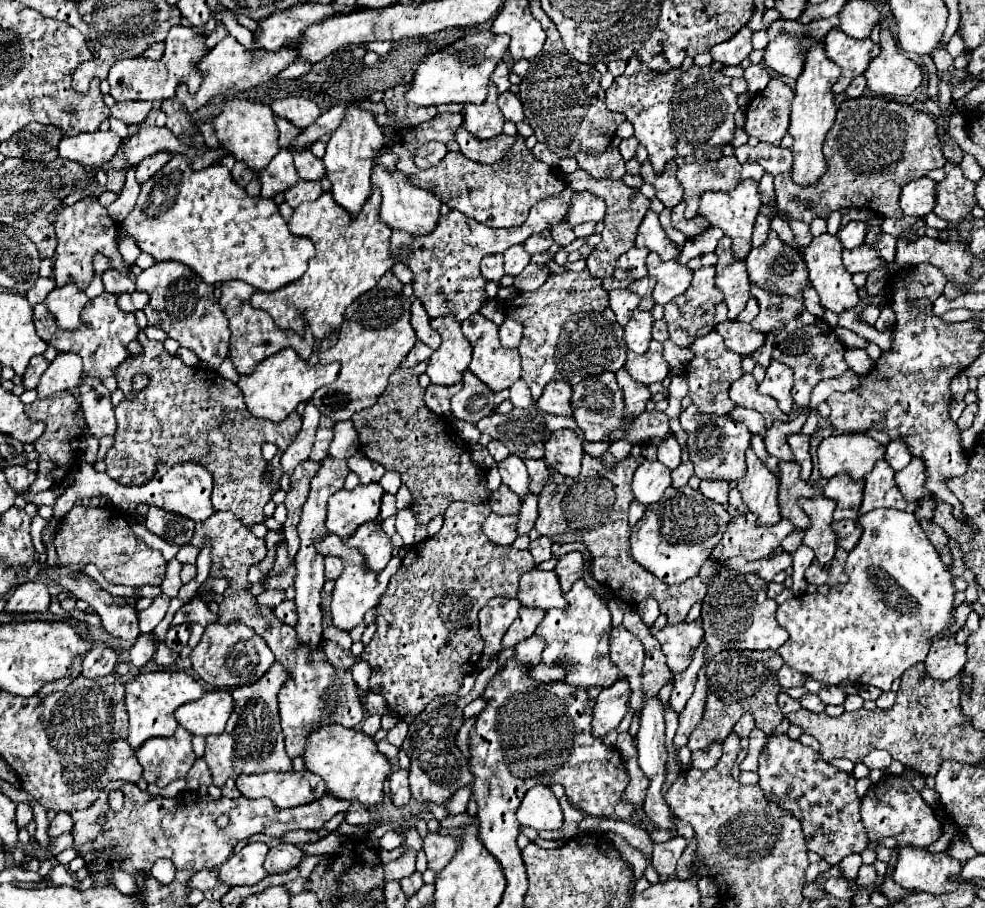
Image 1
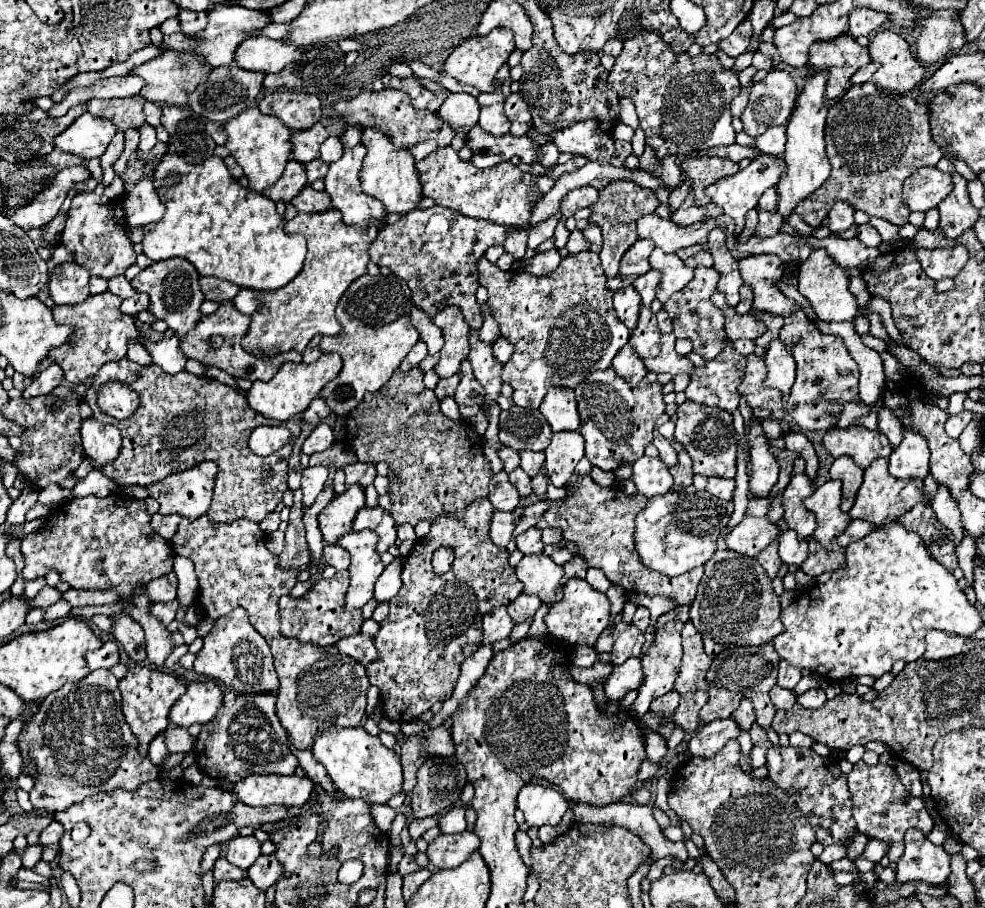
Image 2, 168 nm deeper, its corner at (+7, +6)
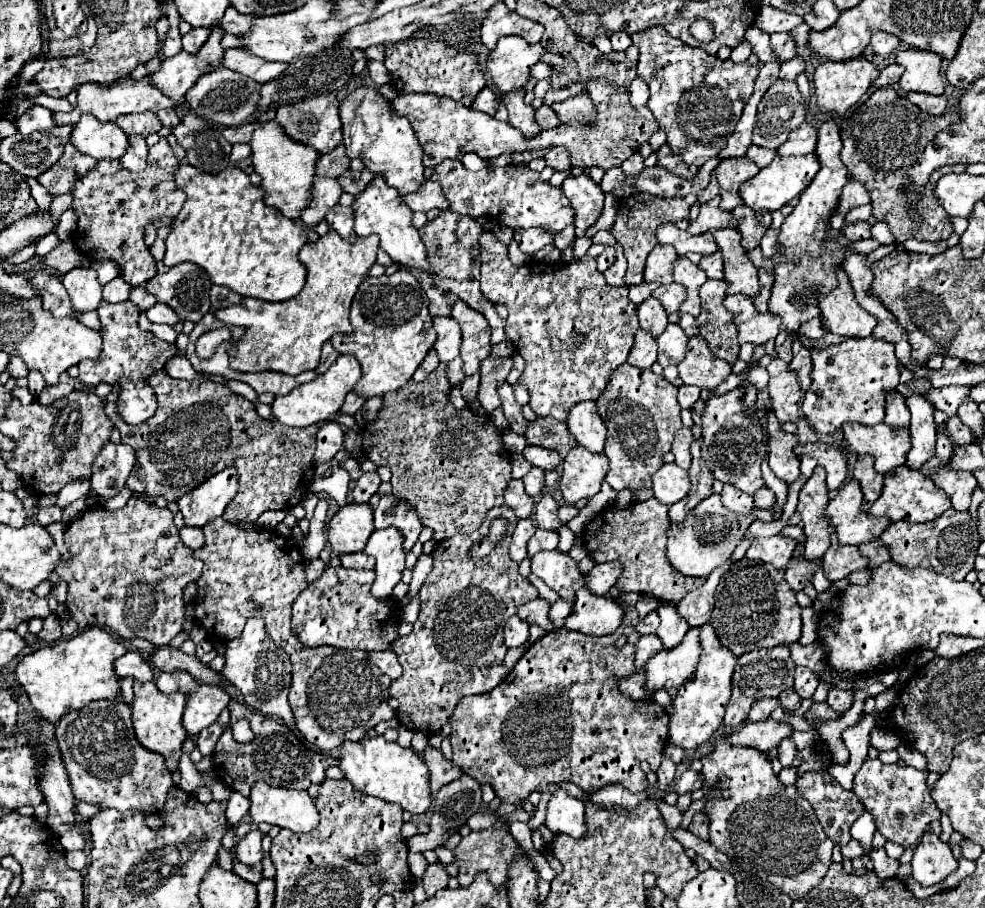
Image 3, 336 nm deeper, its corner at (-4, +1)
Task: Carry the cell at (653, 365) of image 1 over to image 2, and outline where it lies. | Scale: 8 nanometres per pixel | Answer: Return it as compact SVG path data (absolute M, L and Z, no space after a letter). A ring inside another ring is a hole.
M668 333L662 335L662 351L658 357L654 359L644 359L644 365L648 367L648 371L656 371L656 373L670 373L670 375L692 375L694 365L688 357L682 357L674 351L674 343L676 343L676 335Z

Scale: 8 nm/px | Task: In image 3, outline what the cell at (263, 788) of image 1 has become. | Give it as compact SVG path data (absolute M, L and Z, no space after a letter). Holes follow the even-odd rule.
M255 782L249 794L249 816L255 824L267 822L293 832L309 832L319 824L319 812L307 790L273 788Z

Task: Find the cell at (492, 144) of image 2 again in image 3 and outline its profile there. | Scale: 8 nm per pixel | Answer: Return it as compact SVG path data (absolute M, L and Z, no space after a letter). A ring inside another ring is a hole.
M563 146L549 148L543 160L545 160L545 166L551 166L553 170L571 170L569 154L567 154L567 150Z

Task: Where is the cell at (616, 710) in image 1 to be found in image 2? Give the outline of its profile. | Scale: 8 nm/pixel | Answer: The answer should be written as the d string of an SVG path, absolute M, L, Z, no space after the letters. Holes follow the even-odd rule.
M628 659L618 665L604 683L604 693L610 701L620 701L628 691L638 689L644 683L644 669L640 659Z

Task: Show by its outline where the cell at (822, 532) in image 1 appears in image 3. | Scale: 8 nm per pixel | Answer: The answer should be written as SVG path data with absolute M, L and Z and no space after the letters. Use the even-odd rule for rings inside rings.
M851 480L837 490L837 496L829 500L825 514L835 526L839 544L859 546L871 538L879 538L881 532L891 524L887 518L875 518L861 510L863 494L859 482Z

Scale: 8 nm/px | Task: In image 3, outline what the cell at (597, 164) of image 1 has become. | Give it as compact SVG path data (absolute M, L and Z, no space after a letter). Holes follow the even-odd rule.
M587 92L575 96L575 98L567 98L565 102L557 102L553 106L553 110L557 112L559 120L563 124L567 122L585 122L587 126L593 126L593 120L595 120L595 106L589 98Z

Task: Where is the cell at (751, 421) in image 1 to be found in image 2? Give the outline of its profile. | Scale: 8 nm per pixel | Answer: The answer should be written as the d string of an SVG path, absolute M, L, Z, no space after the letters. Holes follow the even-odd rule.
M754 411L754 417L758 417L758 419L760 419L760 423L762 423L762 427L764 427L764 433L768 435L768 439L770 439L770 441L774 441L774 439L778 439L778 437L782 437L782 435L784 435L784 429L782 429L780 421L764 419L764 417L760 417L760 411Z

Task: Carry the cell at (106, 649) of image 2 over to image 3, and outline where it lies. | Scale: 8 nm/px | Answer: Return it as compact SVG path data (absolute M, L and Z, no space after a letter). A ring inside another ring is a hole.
M127 650L125 656L117 658L115 660L115 674L119 678L125 678L125 676L133 676L135 680L141 680L141 682L147 682L147 680L153 680L153 668L149 666L149 662L135 650Z

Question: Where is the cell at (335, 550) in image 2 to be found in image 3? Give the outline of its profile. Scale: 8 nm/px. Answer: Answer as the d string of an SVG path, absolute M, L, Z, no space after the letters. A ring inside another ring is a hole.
M355 552L355 554L343 554L339 556L341 566L343 568L355 568L355 570L371 570L375 566L375 560L363 552Z

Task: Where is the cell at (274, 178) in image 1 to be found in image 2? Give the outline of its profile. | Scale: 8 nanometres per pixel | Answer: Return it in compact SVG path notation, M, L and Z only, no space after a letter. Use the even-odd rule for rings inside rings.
M290 161L284 169L284 177L280 177L280 181L276 181L276 185L270 185L264 191L264 195L272 201L290 203L306 185L308 185L308 177L306 177L304 165L298 161Z

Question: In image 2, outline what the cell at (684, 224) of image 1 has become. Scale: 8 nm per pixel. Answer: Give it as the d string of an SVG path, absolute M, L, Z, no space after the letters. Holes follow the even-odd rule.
M690 193L690 195L686 197L686 201L674 211L672 221L674 221L676 225L692 225L692 223L700 223L700 221L706 221L706 219L718 217L718 215L722 215L722 209L720 209L720 207L716 207L714 203L706 205L706 207L698 207L698 205L694 203L694 195Z

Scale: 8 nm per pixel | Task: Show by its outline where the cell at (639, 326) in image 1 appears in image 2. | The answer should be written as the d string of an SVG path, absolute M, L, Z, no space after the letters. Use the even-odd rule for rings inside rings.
M642 307L640 321L630 335L630 345L640 357L656 357L660 353L660 337L656 315L648 307Z

